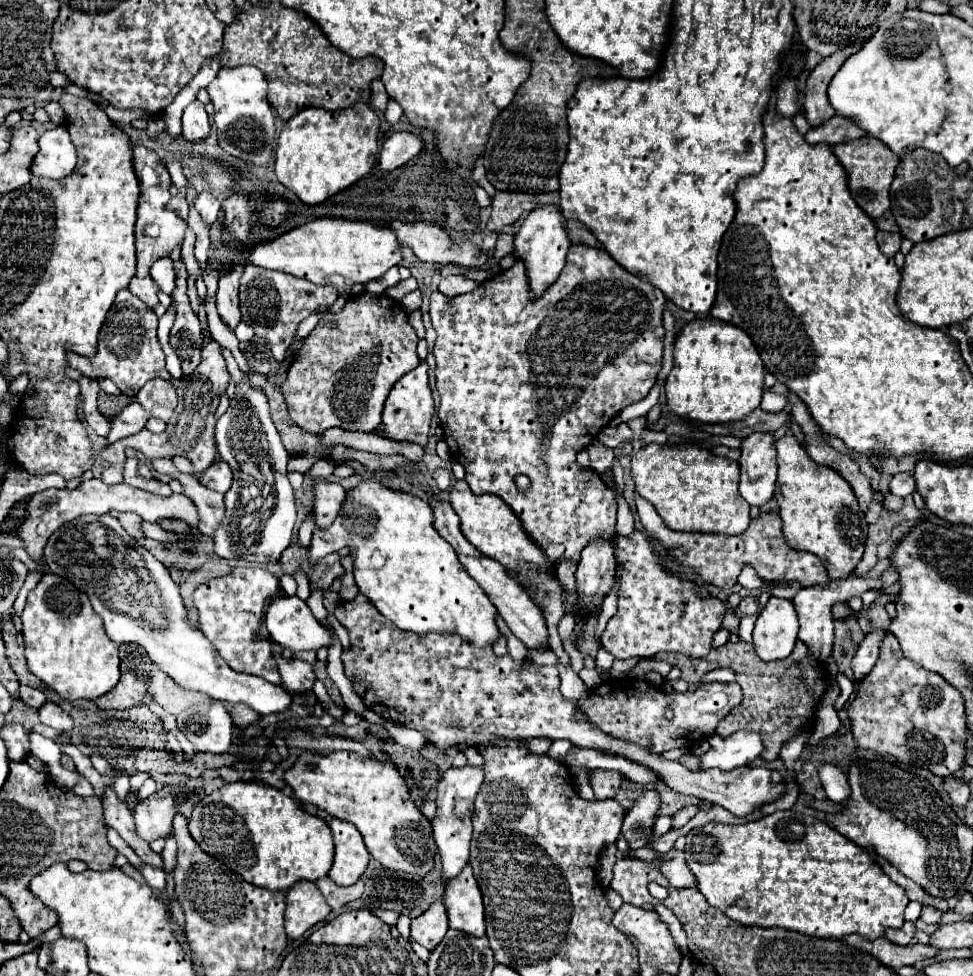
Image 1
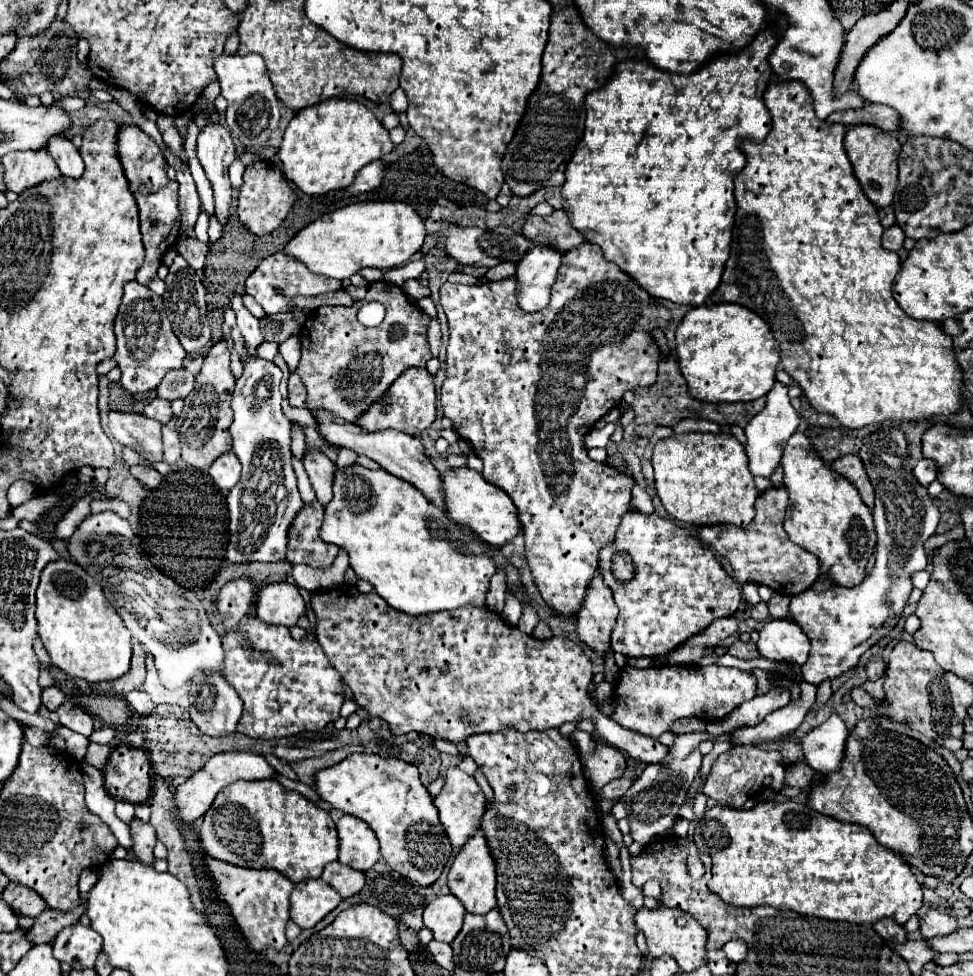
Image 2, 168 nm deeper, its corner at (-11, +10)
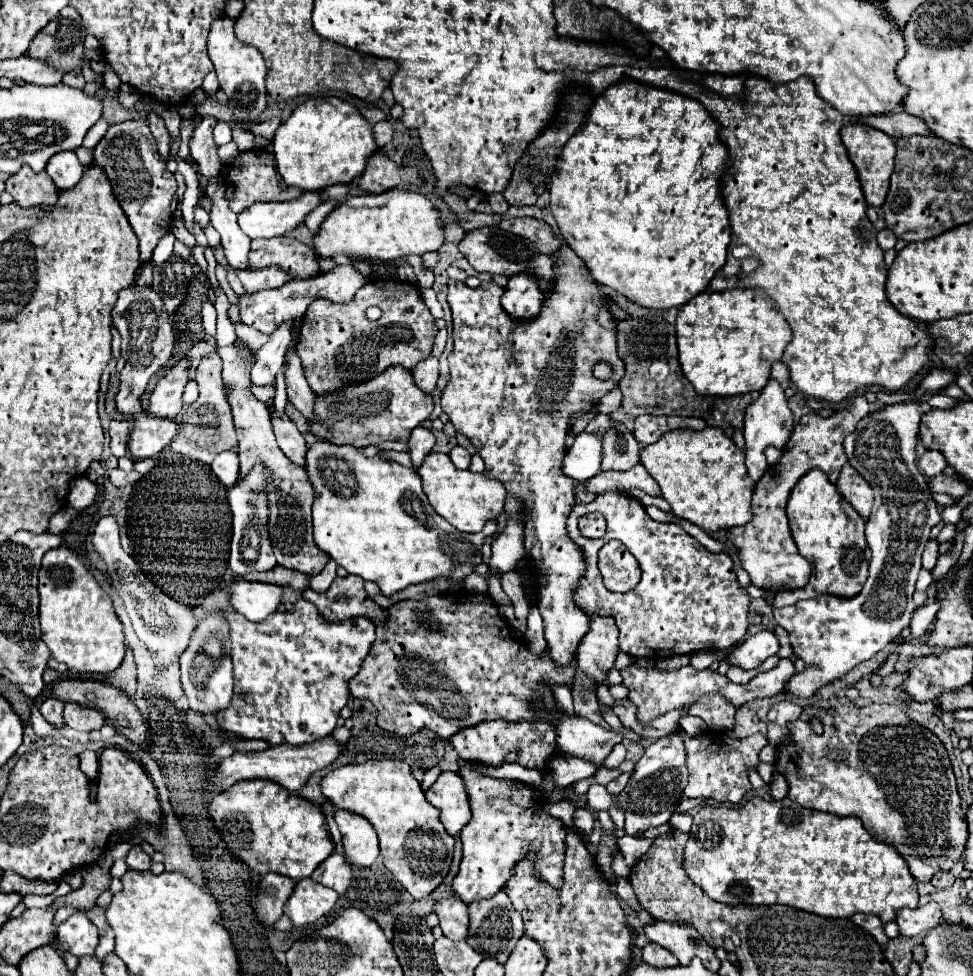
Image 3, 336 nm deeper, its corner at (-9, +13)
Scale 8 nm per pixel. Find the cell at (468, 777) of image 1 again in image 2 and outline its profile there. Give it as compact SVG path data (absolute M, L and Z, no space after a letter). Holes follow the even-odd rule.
M449 767L447 775L445 775L445 787L443 791L433 799L437 811L439 811L439 819L445 827L445 833L449 835L449 841L453 847L463 847L469 837L481 827L481 817L485 813L485 795L481 791L481 787L477 785L475 777L461 771L459 767Z

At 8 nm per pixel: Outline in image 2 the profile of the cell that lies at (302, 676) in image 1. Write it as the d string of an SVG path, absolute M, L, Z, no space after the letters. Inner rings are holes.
M249 617L239 625L237 633L227 633L223 637L223 649L225 679L245 703L237 725L239 733L271 741L301 733L303 729L321 731L329 721L339 717L345 699L343 683L313 633L295 641L287 627L267 625L257 617Z

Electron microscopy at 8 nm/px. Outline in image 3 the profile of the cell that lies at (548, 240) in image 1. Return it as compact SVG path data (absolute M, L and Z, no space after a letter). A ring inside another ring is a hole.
M517 274L509 278L501 306L515 320L533 320L543 306L543 292L537 288L537 280L533 280L529 274Z

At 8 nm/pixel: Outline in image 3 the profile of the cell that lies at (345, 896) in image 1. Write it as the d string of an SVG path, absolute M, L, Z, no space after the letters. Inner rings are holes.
M331 854L327 860L323 860L315 872L311 874L311 878L327 888L333 888L337 894L343 894L349 884L351 884L351 866L345 864L341 854Z

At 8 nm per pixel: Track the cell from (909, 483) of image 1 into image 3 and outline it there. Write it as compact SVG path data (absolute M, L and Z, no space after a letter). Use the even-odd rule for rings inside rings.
M927 450L927 452L921 456L921 460L919 460L919 468L921 468L921 472L923 472L925 476L941 474L941 472L945 470L945 466L947 466L947 460L945 460L945 456L943 456L941 452L937 452L937 450Z

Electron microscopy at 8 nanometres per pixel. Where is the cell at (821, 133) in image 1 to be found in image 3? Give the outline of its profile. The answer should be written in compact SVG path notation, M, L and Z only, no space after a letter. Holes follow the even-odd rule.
M893 112L887 116L867 116L867 118L859 118L859 122L867 124L871 128L877 128L881 132L887 132L893 140L913 136L913 134L919 134L919 136L931 136L933 134L921 118L911 116L907 112Z

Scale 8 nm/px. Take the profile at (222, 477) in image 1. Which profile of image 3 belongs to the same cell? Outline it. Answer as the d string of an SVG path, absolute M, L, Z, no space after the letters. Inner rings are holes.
M221 452L213 464L211 464L213 474L225 484L225 486L233 486L237 482L239 476L239 456L237 452Z

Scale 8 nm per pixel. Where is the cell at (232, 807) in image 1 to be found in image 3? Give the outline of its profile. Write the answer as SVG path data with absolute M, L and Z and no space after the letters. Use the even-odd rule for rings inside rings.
M269 780L233 784L229 790L213 796L209 812L231 852L259 874L275 872L303 880L335 850L321 808Z

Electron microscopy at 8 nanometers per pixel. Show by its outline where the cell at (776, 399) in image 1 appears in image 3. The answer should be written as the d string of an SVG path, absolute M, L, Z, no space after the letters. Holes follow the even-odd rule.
M769 380L767 386L761 390L759 398L755 402L751 402L745 410L745 428L743 428L743 434L745 434L745 442L747 442L747 450L745 450L745 464L747 464L747 470L749 470L749 476L757 482L763 472L767 470L767 460L765 460L765 454L763 450L767 446L777 446L777 448L783 448L791 436L791 430L793 430L793 414L787 406L787 398L783 394L783 388L777 380Z

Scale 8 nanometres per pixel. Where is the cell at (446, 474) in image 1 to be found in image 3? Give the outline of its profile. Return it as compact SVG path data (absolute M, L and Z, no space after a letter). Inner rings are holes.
M455 446L449 452L449 458L451 458L451 462L455 464L457 470L467 470L469 464L471 464L471 454L465 448L461 448L461 446Z

